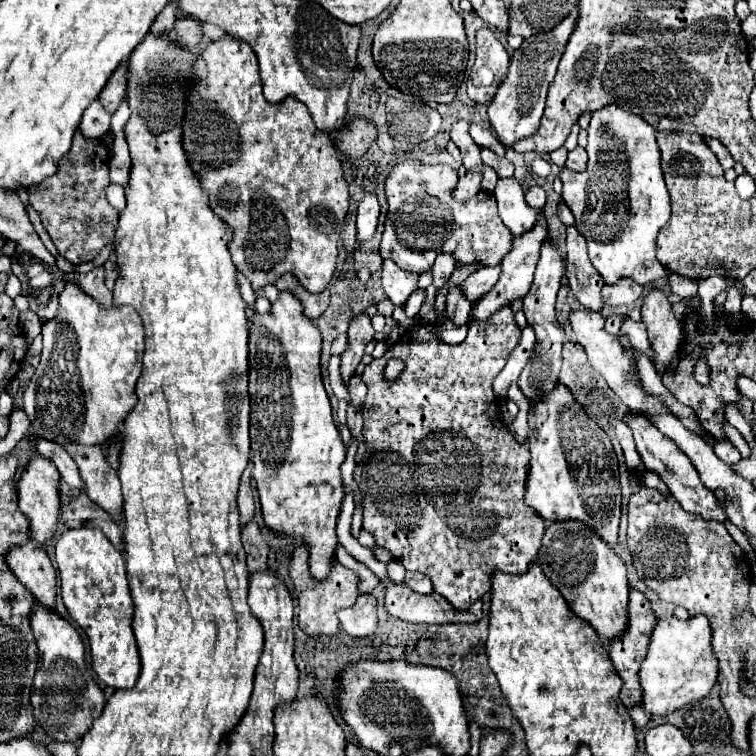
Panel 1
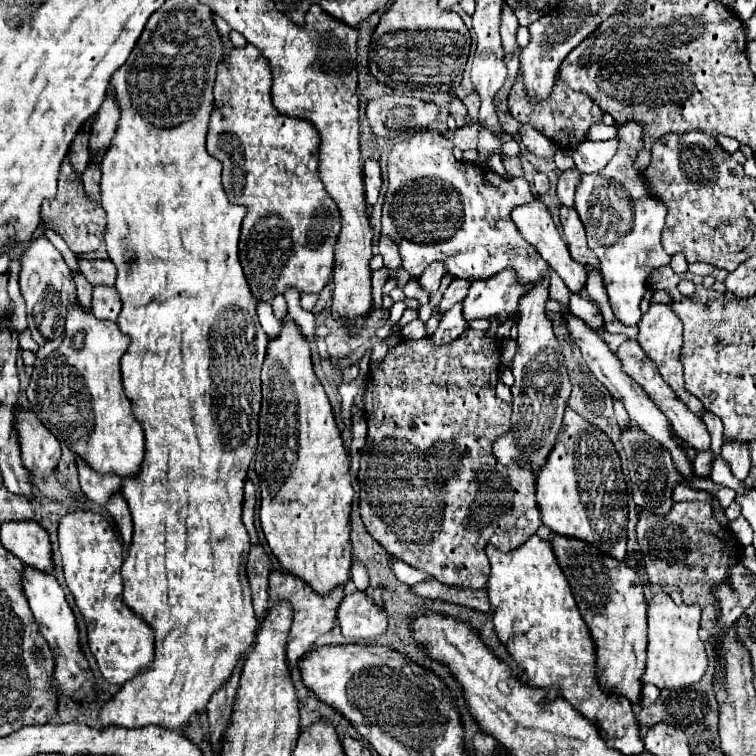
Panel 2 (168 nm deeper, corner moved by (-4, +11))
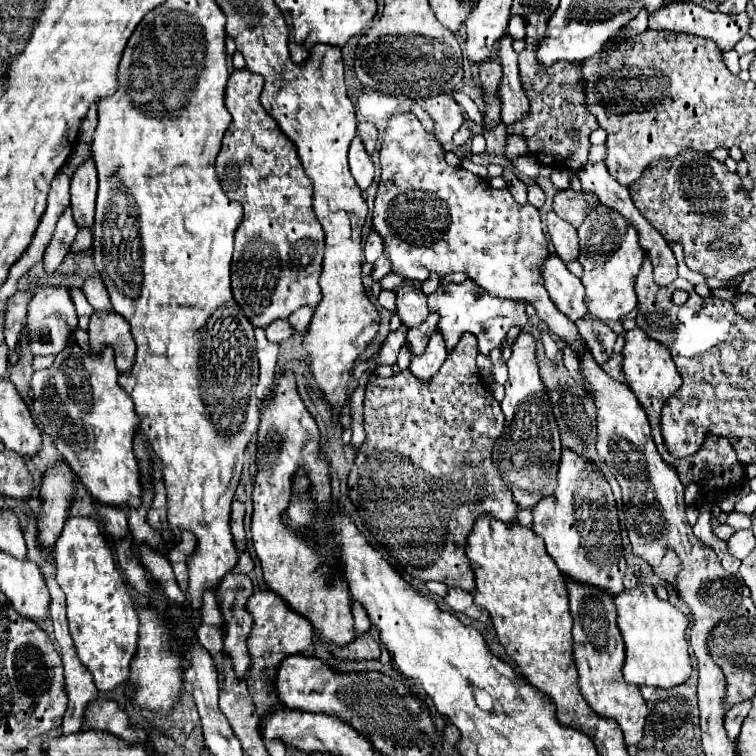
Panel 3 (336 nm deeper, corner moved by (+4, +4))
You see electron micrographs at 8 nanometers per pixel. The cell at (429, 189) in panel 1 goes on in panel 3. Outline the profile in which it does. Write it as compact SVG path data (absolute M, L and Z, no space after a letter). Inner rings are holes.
M411 112L393 114L389 118L379 154L381 154L381 182L375 196L373 228L385 240L385 254L393 262L393 272L405 276L407 280L417 280L417 282L427 280L431 272L439 272L443 276L453 272L465 272L491 296L529 302L537 310L537 316L549 326L549 330L553 330L577 354L585 350L587 344L579 336L577 326L555 308L543 284L541 264L547 258L549 250L541 230L539 210L535 210L531 204L525 206L517 204L507 188L495 190L483 178L463 170L461 166L457 168L449 166L445 162L443 146L435 140L431 132L423 128L419 118Z

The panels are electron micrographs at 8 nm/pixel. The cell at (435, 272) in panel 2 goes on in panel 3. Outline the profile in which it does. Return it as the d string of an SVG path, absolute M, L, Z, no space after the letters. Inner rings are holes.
M403 284L397 290L397 316L401 318L401 324L405 328L413 328L423 324L423 320L429 316L427 310L427 298L421 292L419 286L413 284Z

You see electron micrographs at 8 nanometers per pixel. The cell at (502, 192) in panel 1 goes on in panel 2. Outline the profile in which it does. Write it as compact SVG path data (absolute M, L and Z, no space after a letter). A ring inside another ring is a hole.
M535 197L535 201L529 201L527 205L515 207L515 209L511 211L511 217L513 217L517 229L521 231L521 235L537 249L537 253L539 253L539 255L551 265L551 269L565 281L565 285L569 287L569 291L571 291L571 293L579 293L581 287L583 287L585 281L587 281L585 269L583 269L583 265L579 265L579 263L575 263L575 261L571 259L571 255L569 255L569 251L567 251L567 245L565 245L565 241L561 239L561 235L559 235L555 223L553 223L553 217L551 217L547 205L543 203L543 199L541 199L541 197Z

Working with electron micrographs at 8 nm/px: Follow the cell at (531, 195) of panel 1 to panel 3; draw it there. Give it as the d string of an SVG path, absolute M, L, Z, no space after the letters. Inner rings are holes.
M529 186L529 204L533 204L535 208L541 208L545 204L545 192L541 190L541 186Z

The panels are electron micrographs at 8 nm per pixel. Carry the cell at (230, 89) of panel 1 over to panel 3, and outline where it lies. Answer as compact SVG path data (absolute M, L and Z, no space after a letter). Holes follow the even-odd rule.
M235 70L229 76L229 84L227 84L227 90L225 90L225 106L231 110L233 122L231 122L229 130L225 132L223 148L221 148L219 156L217 156L217 174L219 174L223 190L225 190L225 194L231 200L239 202L243 206L243 212L245 212L243 220L241 220L237 232L235 232L235 252L233 252L233 264L231 264L231 288L233 288L233 298L237 300L237 304L241 306L241 310L245 312L245 316L251 320L251 324L255 328L265 328L265 326L269 326L275 320L285 320L285 318L289 318L289 314L293 314L301 306L315 308L319 304L319 300L323 296L321 296L321 288L319 288L317 280L321 276L321 260L323 260L323 246L325 246L323 228L317 222L313 206L311 206L311 202L313 202L313 184L311 184L311 180L307 178L307 174L305 174L305 170L301 166L301 160L299 160L299 156L295 152L295 144L291 144L291 140L287 140L287 136L283 136L283 132L279 132L279 124L275 124L275 120L263 110L263 106L259 102L261 90L263 90L263 78L251 74L249 70Z

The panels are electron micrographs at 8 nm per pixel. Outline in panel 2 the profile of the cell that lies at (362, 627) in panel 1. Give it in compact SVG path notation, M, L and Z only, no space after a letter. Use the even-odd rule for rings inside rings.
M365 591L347 595L337 611L341 633L359 641L371 639L385 631L387 613Z

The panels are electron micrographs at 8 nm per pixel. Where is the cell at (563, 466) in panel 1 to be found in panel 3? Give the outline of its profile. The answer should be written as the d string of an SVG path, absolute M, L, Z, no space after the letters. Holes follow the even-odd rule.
M563 450L557 490L551 498L543 498L533 508L531 528L543 538L547 554L565 578L591 584L593 588L601 588L613 596L623 592L623 576L627 566L623 558L617 508L611 486L599 468L585 462L575 452Z

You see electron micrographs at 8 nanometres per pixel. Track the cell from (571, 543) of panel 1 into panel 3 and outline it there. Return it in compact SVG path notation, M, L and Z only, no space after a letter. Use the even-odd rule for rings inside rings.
M567 580L571 616L573 616L573 656L579 670L579 690L587 704L603 718L615 720L625 736L627 746L637 746L643 738L643 726L647 718L647 704L639 692L639 686L627 684L623 680L623 660L625 646L615 624L617 612L613 604L613 596L591 588L585 584L577 584Z

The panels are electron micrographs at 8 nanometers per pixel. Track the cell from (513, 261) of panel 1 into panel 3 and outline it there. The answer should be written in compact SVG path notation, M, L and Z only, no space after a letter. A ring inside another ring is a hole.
M465 280L461 284L453 284L453 282L441 284L433 294L427 296L427 306L429 306L429 312L439 314L437 332L443 334L447 352L455 348L463 332L473 332L479 338L481 354L489 356L493 348L501 348L507 336L507 330L511 326L523 328L527 324L523 302L511 302L511 300L499 300L499 298L487 296L487 292L483 292L473 280Z

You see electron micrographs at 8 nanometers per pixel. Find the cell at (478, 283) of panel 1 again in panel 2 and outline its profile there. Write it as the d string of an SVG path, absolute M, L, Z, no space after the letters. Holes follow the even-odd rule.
M453 279L453 283L447 287L447 291L443 293L441 303L437 305L437 309L441 313L445 313L447 309L451 309L455 303L463 301L467 297L467 289L471 287L471 281L463 281L463 279Z

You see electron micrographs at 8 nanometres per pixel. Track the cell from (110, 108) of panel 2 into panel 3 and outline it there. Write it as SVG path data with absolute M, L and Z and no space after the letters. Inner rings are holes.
M93 160L81 164L71 182L71 210L77 228L93 228L97 196L97 172Z

